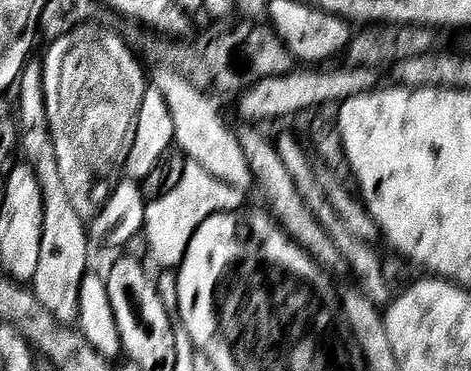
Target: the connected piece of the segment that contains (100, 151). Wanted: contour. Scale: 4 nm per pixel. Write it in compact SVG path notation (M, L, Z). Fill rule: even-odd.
M86 24L61 38L52 39L48 43L49 51L43 57L47 124L55 144L55 160L59 160L59 177L63 180L63 188L67 188L67 196L71 196L71 204L75 204L75 212L86 220L96 218L118 182L122 181L129 155L128 145L147 89L147 74L141 71L128 44L119 35L97 25Z

